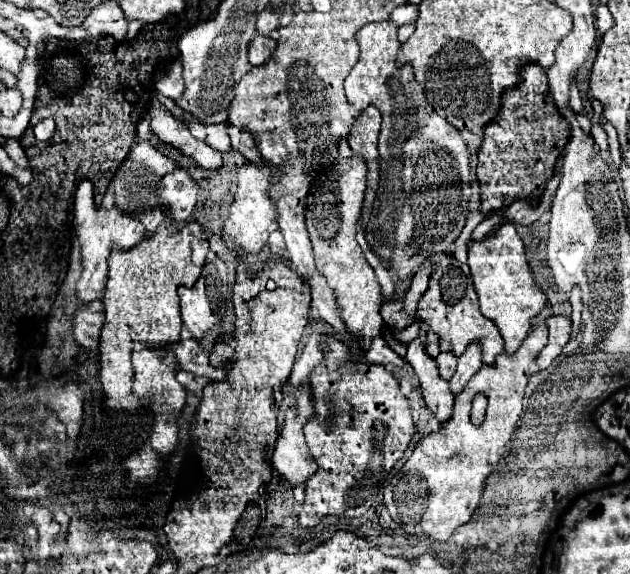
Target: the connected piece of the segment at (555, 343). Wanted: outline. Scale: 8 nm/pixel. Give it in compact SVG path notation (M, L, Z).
M550 315L546 319L548 325L548 345L540 351L536 363L540 369L550 367L552 359L562 351L562 347L568 343L570 339L570 331L572 331L572 319L568 315Z

